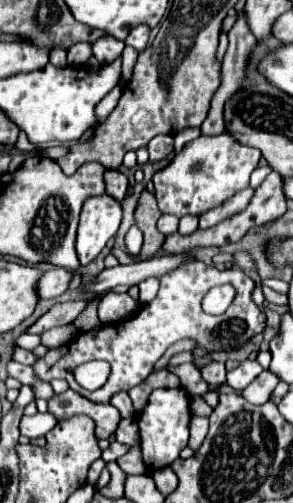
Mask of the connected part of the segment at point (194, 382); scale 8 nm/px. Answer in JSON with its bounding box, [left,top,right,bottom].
[167,363,209,397]

